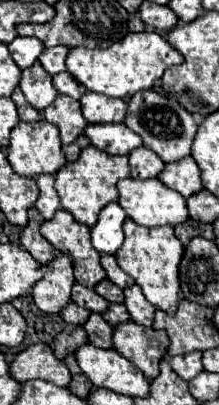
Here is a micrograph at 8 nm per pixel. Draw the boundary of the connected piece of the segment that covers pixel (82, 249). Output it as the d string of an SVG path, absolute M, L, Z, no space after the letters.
M59 210L53 220L43 222L41 234L55 246L57 252L73 260L75 280L83 286L97 286L105 278L99 264L99 252L91 246L89 228L79 224L69 212Z

